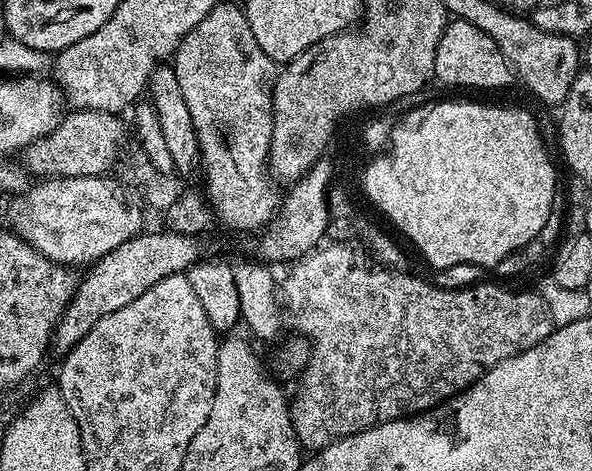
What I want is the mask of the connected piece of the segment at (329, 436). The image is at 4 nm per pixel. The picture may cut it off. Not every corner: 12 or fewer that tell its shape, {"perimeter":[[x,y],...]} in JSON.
{"perimeter":[[290,264],[314,453],[467,390],[553,324],[542,294]]}

